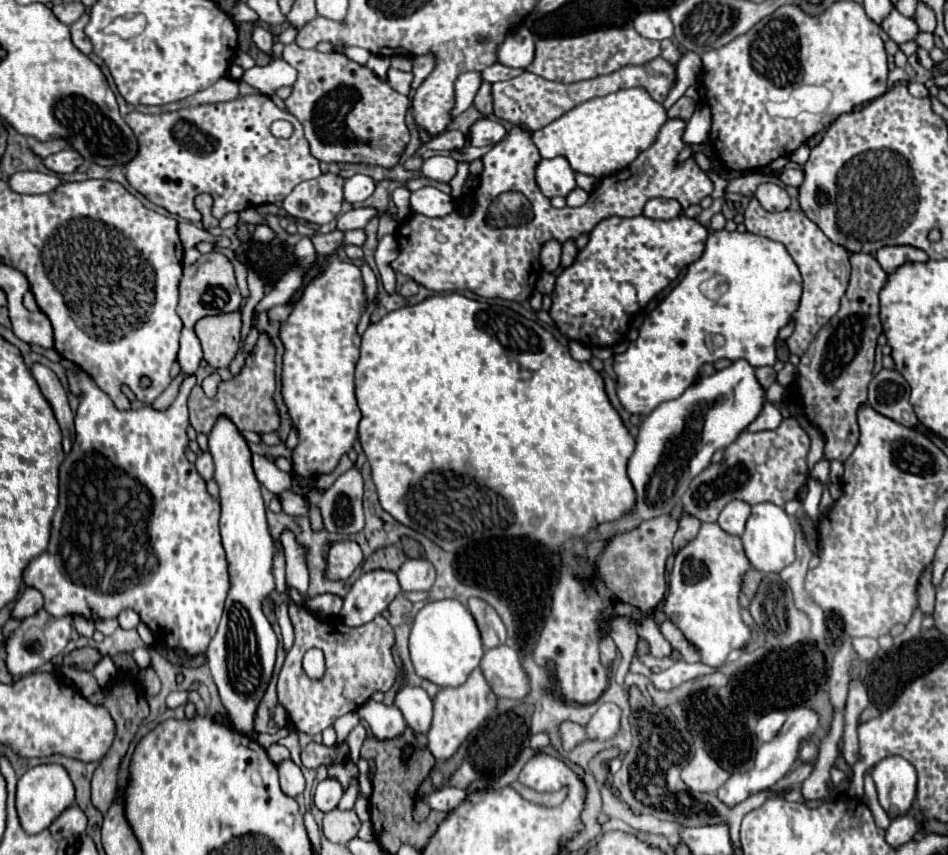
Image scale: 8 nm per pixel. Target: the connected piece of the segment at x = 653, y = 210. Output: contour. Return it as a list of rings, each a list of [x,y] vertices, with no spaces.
[[[651,199],[643,211],[643,215],[649,219],[675,219],[679,213],[681,205],[675,199]]]

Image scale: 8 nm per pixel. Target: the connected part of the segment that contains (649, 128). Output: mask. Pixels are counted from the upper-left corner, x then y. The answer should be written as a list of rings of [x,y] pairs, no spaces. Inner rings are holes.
[[[633,87],[605,97],[593,97],[543,129],[529,133],[541,157],[551,159],[565,155],[575,173],[603,179],[625,169],[641,151],[649,149],[667,119],[667,109],[661,103],[657,103],[643,87]]]

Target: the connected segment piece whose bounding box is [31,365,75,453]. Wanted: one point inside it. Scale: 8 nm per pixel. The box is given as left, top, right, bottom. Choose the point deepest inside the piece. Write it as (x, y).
(47, 380)

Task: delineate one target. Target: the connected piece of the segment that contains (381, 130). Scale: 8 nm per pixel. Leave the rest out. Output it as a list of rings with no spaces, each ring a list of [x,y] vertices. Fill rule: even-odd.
[[[289,43],[283,49],[283,59],[297,69],[297,81],[291,95],[285,99],[287,111],[293,113],[305,127],[305,137],[311,145],[311,153],[325,163],[355,163],[365,161],[369,165],[379,165],[391,169],[397,165],[399,155],[409,143],[409,129],[405,125],[405,113],[409,99],[397,93],[387,81],[379,79],[371,69],[359,65],[345,57],[343,53],[331,51],[321,53],[317,49],[301,49],[297,43]]]

